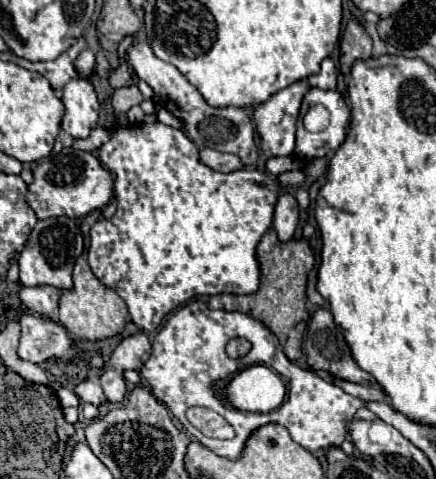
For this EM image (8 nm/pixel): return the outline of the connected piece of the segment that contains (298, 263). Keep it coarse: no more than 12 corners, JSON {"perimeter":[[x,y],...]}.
{"perimeter":[[307,239],[257,245],[261,285],[251,295],[215,295],[211,309],[249,313],[301,357],[307,323],[307,273],[315,259]]}

